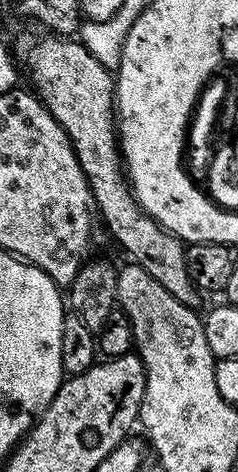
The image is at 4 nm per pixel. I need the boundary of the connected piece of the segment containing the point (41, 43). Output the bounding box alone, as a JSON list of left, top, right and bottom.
[17,31,197,304]

